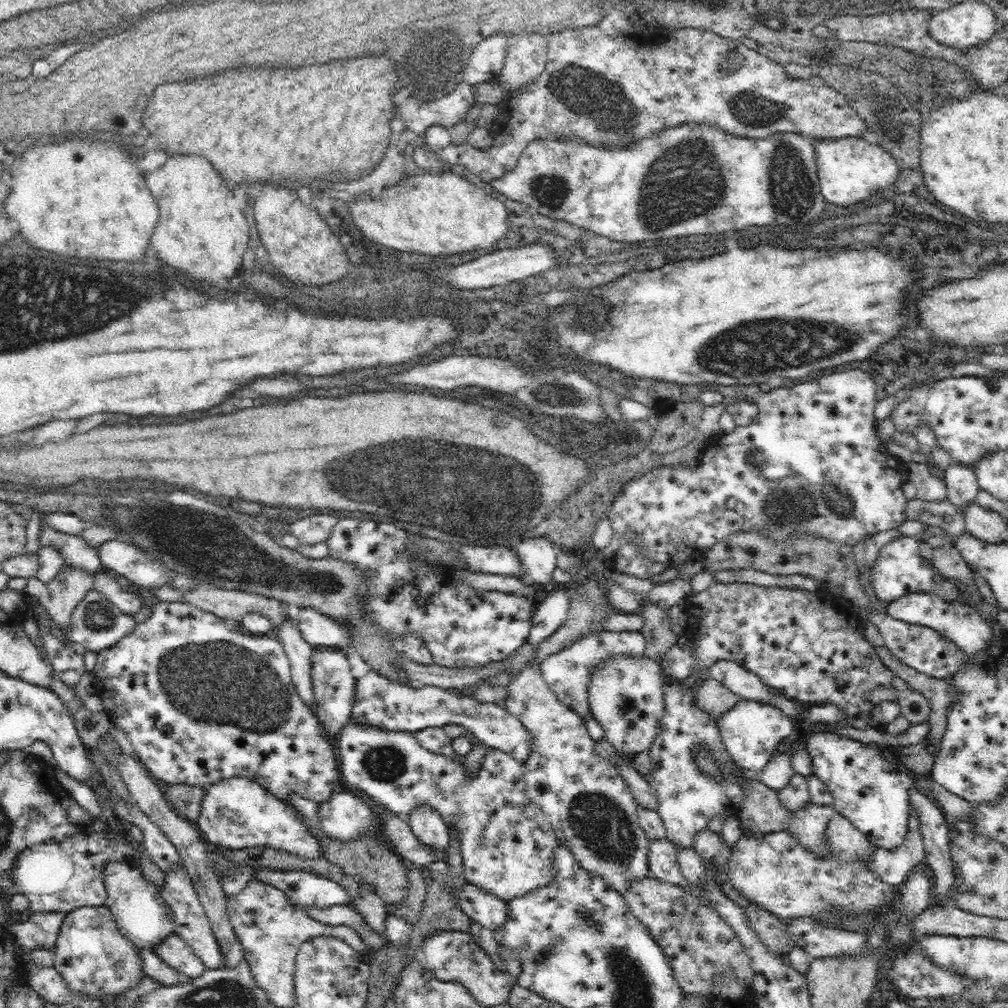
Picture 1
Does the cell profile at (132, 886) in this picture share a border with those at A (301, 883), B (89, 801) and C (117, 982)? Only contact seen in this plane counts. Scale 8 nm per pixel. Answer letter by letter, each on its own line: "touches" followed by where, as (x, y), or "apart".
A: apart
B: apart
C: touches (119, 928)

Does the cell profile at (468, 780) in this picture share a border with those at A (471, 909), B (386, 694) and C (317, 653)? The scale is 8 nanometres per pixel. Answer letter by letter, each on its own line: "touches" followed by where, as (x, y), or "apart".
A: touches (487, 892)
B: touches (381, 728)
C: touches (340, 730)

